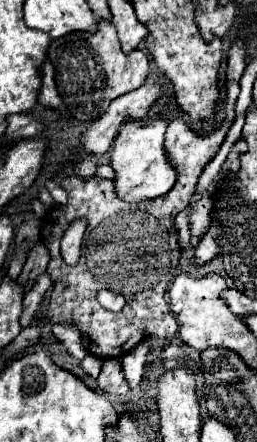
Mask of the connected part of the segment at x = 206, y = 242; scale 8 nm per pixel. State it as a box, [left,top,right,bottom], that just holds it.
[194,220,220,266]

